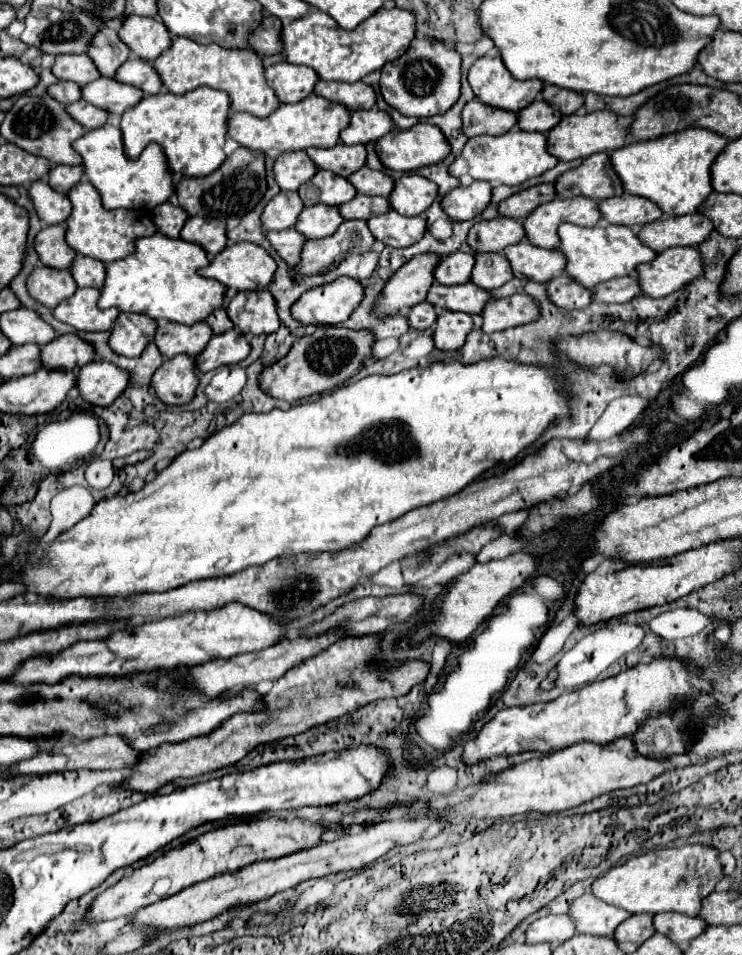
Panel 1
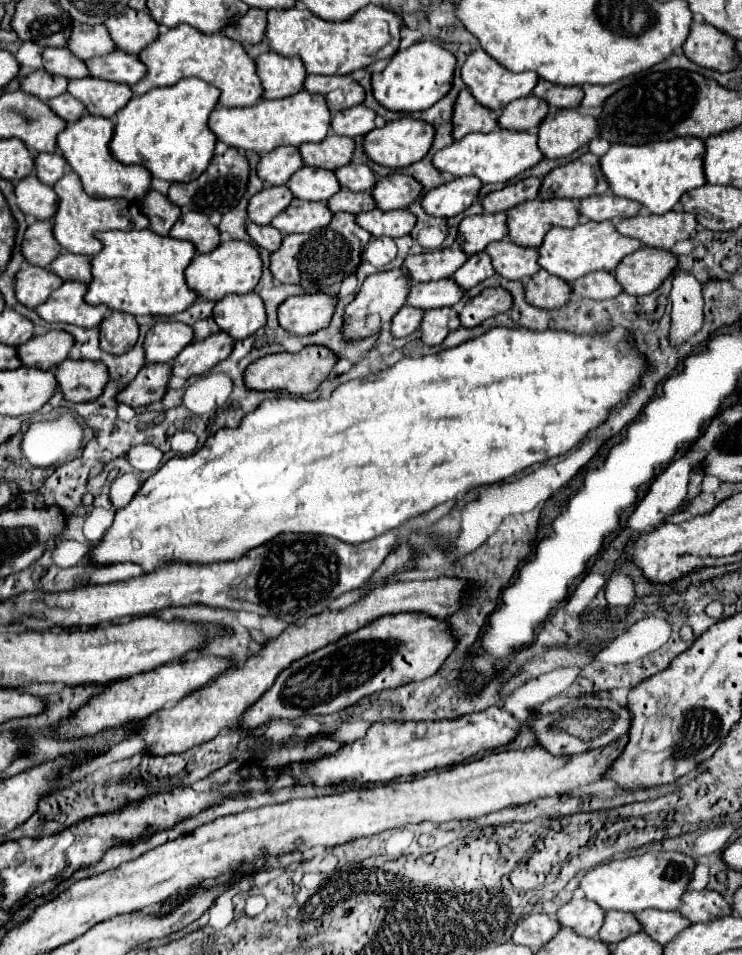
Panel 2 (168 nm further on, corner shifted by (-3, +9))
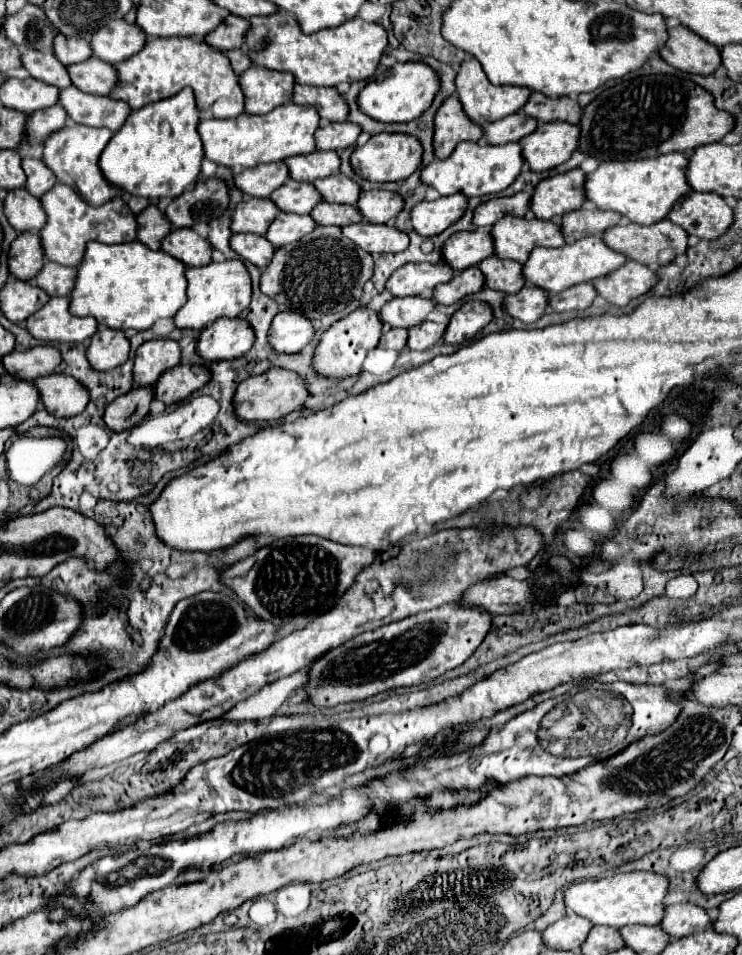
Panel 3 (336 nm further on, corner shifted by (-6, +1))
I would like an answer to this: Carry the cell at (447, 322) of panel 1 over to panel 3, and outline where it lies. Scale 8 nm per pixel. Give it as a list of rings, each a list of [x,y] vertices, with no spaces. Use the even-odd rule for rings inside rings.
[[[426,320],[408,330],[408,334],[410,334],[408,348],[410,350],[426,350],[444,338],[444,330],[446,330],[446,324],[436,324],[436,322]]]

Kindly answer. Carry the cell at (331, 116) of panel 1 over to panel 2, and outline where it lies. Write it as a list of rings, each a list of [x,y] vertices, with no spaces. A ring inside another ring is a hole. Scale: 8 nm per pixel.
[[[301,90],[293,96],[279,100],[259,100],[247,108],[217,106],[209,116],[209,130],[215,132],[219,142],[237,150],[253,150],[257,154],[271,152],[279,146],[301,146],[303,142],[321,142],[329,134],[331,114],[323,96]]]

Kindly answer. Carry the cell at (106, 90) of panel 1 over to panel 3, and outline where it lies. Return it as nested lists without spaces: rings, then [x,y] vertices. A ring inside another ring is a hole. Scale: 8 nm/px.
[[[74,86],[64,88],[60,92],[60,104],[66,108],[72,122],[98,126],[98,128],[110,128],[112,132],[120,130],[120,126],[126,122],[128,114],[132,112],[130,104],[124,104],[124,100],[112,100],[110,96],[86,94]]]

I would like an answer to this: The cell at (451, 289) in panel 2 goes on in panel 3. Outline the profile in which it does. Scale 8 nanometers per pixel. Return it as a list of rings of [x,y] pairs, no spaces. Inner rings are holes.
[[[422,296],[394,298],[382,306],[380,318],[390,328],[412,328],[422,324],[434,308],[436,302],[430,298],[422,298]]]

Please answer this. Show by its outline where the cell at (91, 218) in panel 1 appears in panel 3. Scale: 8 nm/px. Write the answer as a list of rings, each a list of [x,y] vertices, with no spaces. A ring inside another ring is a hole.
[[[56,184],[40,200],[48,214],[48,222],[42,228],[40,238],[44,246],[44,256],[50,262],[58,262],[62,266],[78,266],[82,262],[82,256],[86,254],[86,244],[90,240],[98,240],[104,244],[118,244],[118,242],[134,242],[138,236],[136,216],[122,198],[114,198],[104,206],[96,208],[86,204],[74,188],[66,184]]]

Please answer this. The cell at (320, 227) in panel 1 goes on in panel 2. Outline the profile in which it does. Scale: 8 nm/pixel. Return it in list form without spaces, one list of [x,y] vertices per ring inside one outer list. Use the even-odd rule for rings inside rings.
[[[291,200],[291,204],[271,220],[271,224],[283,234],[299,234],[311,232],[315,228],[323,228],[331,222],[331,212],[323,202],[307,202],[307,200]]]

